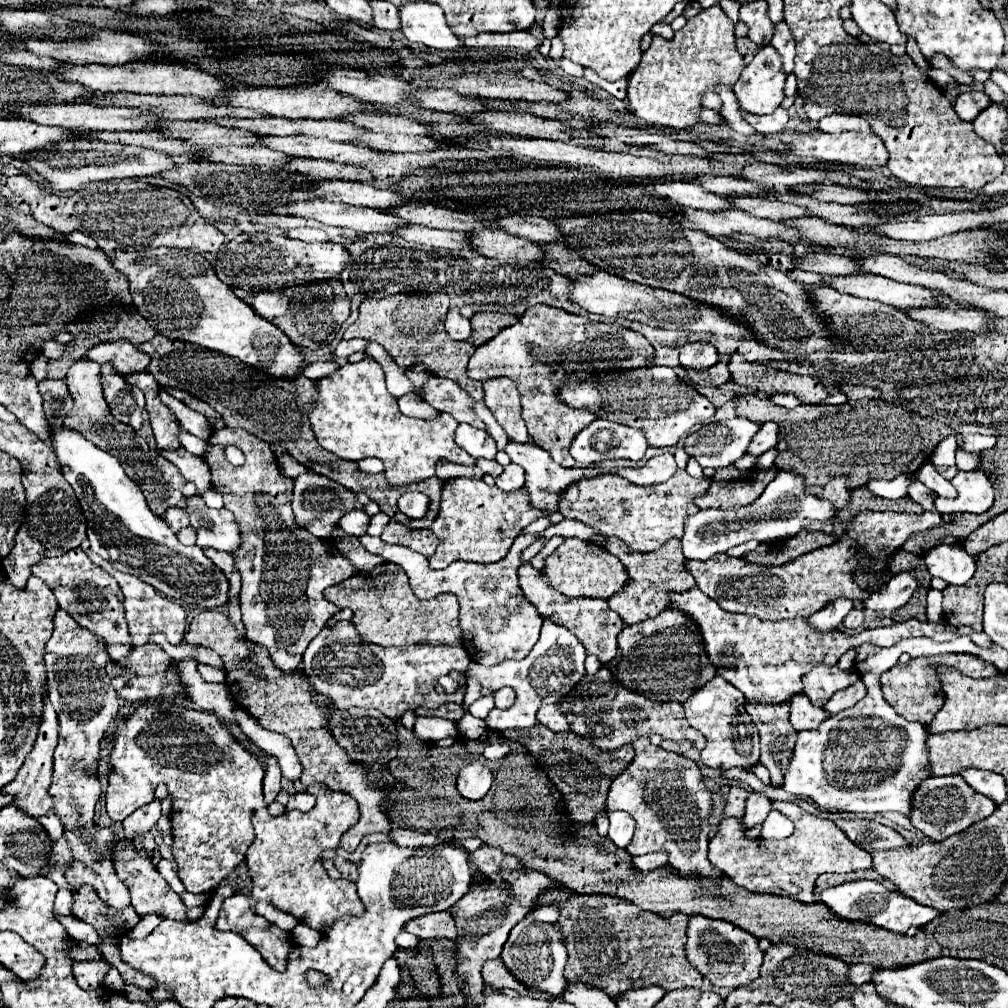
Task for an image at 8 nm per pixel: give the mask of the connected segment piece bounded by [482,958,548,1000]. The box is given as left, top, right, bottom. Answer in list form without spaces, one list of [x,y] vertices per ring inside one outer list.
[[[500,958],[486,960],[486,964],[482,966],[482,980],[484,980],[484,984],[490,984],[490,988],[512,988],[520,996],[532,996],[532,998],[548,1000],[546,994],[532,992],[524,984],[520,984],[514,976],[510,976],[510,972],[506,970],[506,966],[504,966],[504,962]]]

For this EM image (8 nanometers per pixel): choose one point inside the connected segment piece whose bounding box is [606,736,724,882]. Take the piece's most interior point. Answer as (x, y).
(664, 793)

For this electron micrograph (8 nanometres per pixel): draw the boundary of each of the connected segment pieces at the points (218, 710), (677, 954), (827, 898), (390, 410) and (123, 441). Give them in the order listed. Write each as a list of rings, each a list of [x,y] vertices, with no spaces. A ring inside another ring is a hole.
[[[194,656],[184,658],[184,660],[170,660],[170,664],[178,670],[180,684],[188,686],[186,698],[190,702],[194,702],[200,710],[214,712],[222,720],[236,724],[234,714],[232,714],[232,696],[230,696],[230,690],[226,688],[226,684],[204,682],[196,670],[198,660]]]
[[[548,890],[540,896],[538,904],[554,904],[560,908],[558,926],[566,936],[568,948],[568,964],[564,968],[564,976],[568,982],[584,982],[594,988],[602,988],[610,998],[644,986],[660,986],[666,992],[676,988],[700,988],[702,974],[686,960],[686,928],[688,918],[684,914],[674,914],[670,918],[662,918],[654,912],[640,910],[634,904],[612,898],[612,896],[586,896],[586,894],[570,894],[564,890]]]
[[[856,880],[856,882],[846,882],[834,888],[828,888],[820,894],[820,902],[830,908],[838,918],[842,920],[854,920],[854,922],[866,922],[878,928],[886,928],[898,934],[906,934],[908,928],[915,926],[920,928],[940,915],[934,908],[918,906],[914,900],[902,896],[900,892],[888,890],[884,884],[874,882],[874,880]]]
[[[370,356],[338,368],[332,376],[318,380],[316,386],[318,396],[308,416],[320,446],[344,460],[358,462],[366,456],[380,458],[391,489],[434,476],[440,460],[464,466],[476,464],[472,456],[456,446],[454,430],[458,422],[450,414],[442,412],[436,420],[418,420],[398,410],[396,398],[386,390],[380,364]]]
[[[86,358],[74,362],[74,366],[70,366],[70,370],[68,370],[66,386],[68,386],[68,392],[70,392],[72,400],[74,400],[74,408],[66,414],[64,426],[82,432],[96,446],[100,446],[102,450],[118,456],[118,460],[124,466],[126,474],[142,488],[142,494],[146,496],[146,502],[150,504],[150,510],[154,514],[164,516],[166,508],[170,508],[174,504],[182,504],[184,502],[184,496],[178,490],[168,490],[168,484],[162,480],[162,474],[158,472],[158,466],[156,466],[156,452],[152,452],[150,446],[146,444],[146,440],[140,438],[130,426],[120,424],[110,414],[108,404],[106,404],[106,400],[102,396],[100,366],[96,362],[86,360]]]

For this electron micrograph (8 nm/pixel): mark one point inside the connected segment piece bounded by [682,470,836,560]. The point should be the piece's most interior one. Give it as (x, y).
(785, 508)

